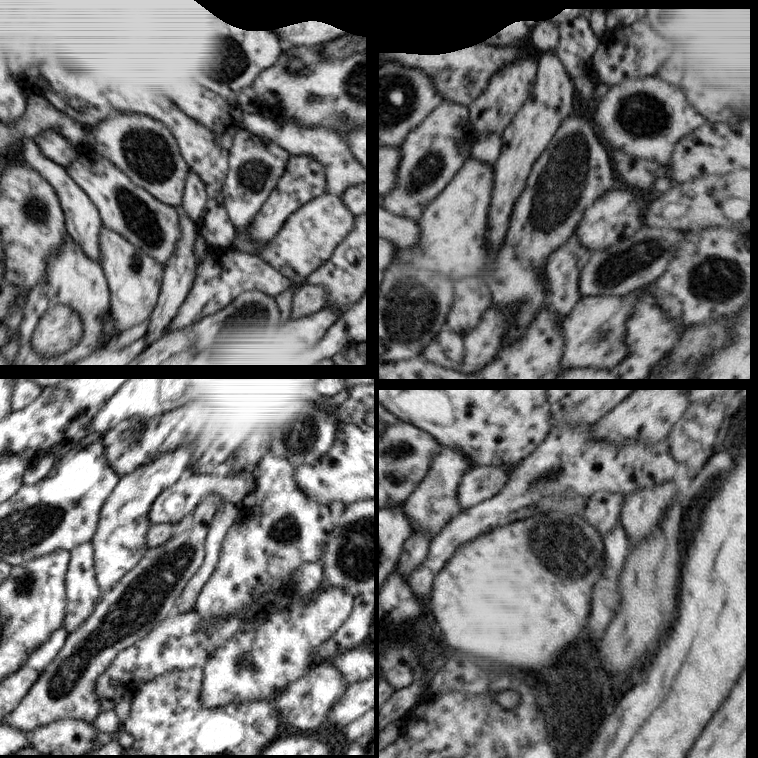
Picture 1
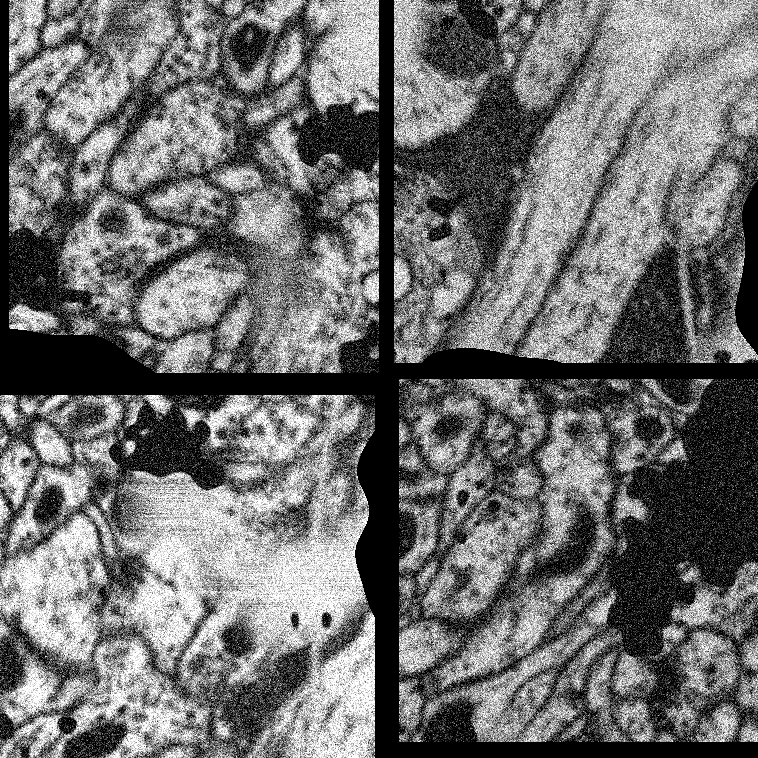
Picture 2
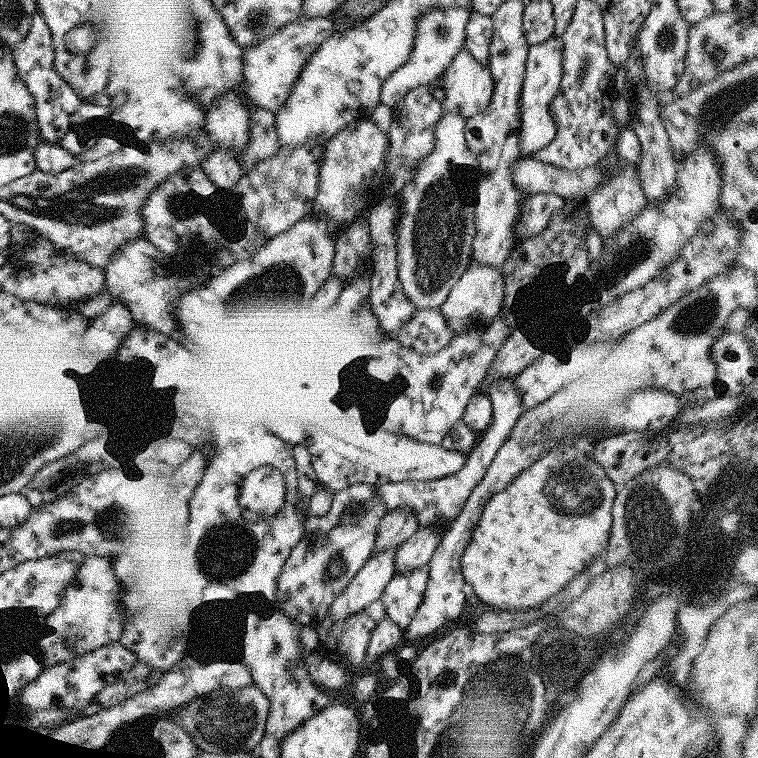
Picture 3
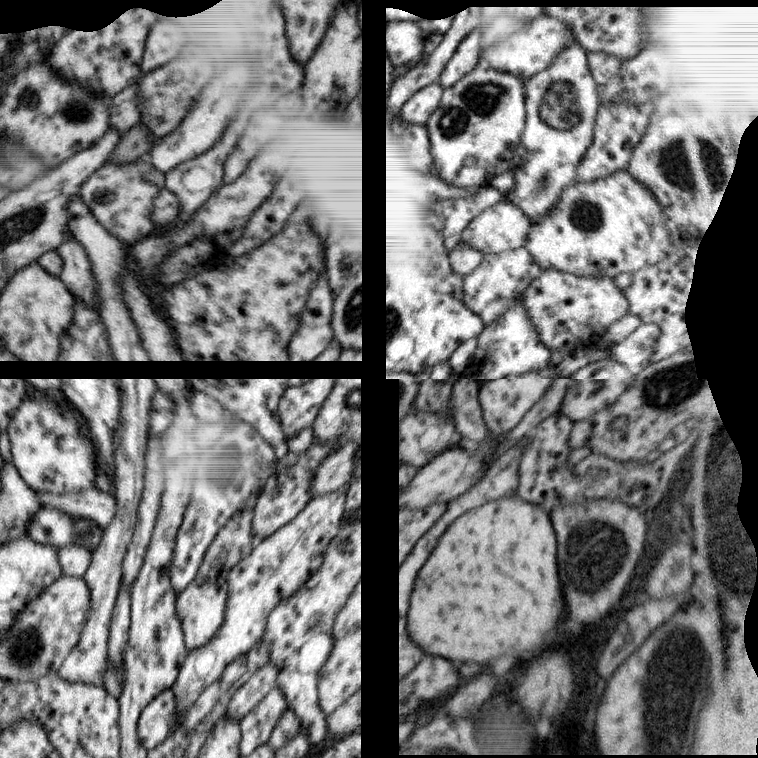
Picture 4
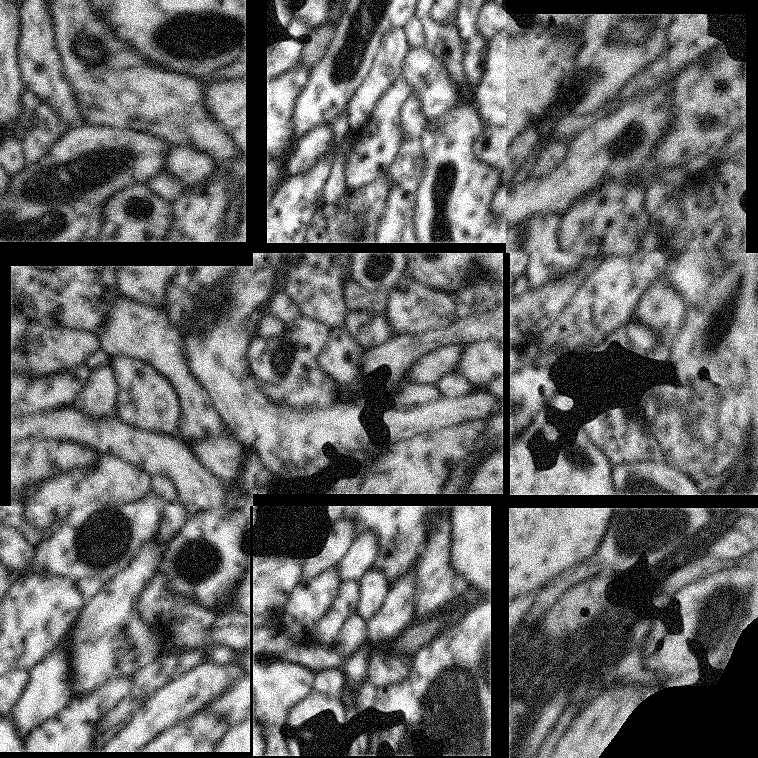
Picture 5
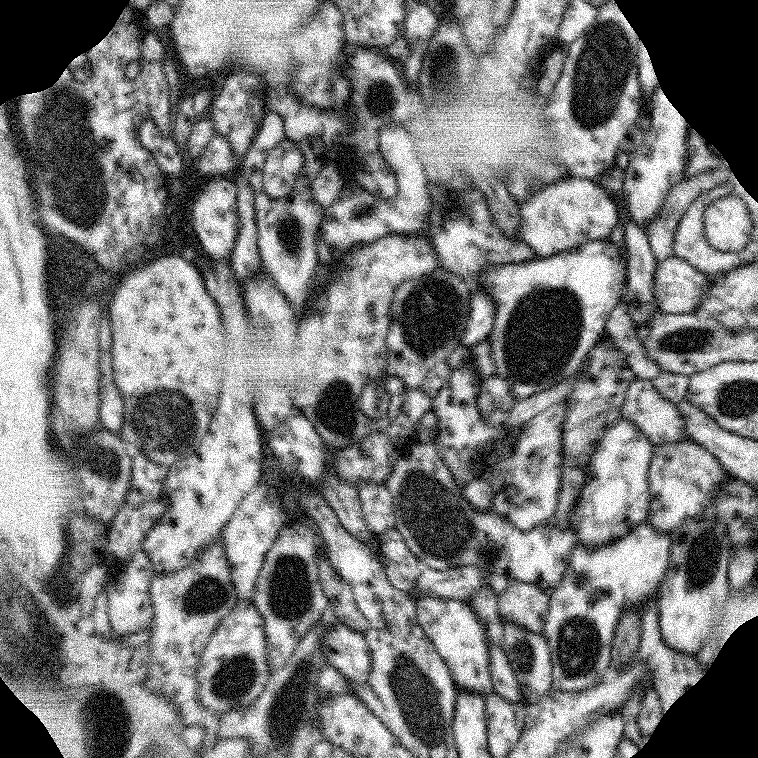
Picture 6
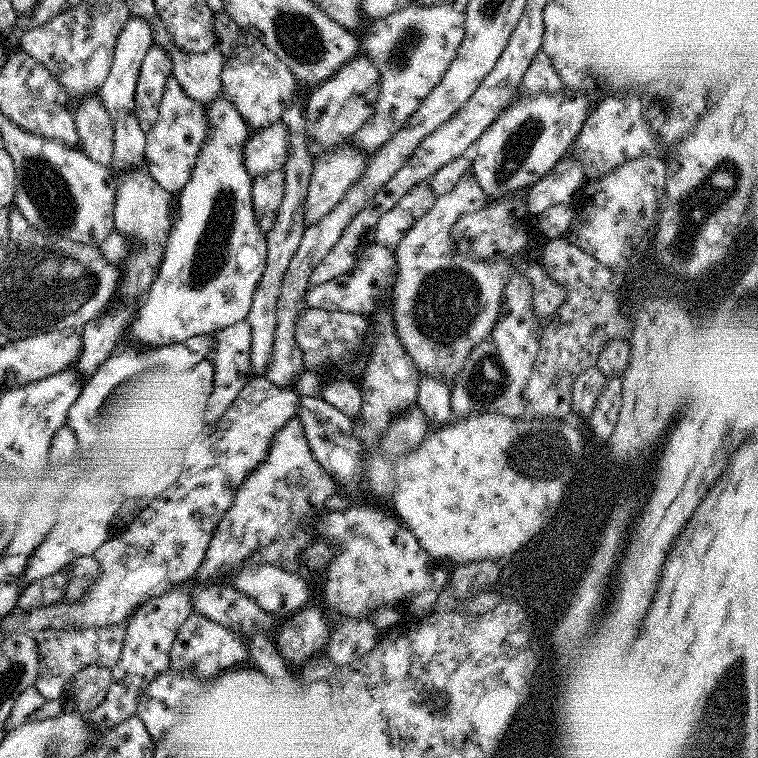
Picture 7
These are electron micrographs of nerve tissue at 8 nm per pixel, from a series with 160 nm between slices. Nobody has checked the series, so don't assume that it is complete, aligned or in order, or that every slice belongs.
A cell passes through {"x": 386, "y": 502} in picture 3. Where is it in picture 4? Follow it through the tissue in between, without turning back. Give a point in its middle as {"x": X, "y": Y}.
{"x": 301, "y": 626}

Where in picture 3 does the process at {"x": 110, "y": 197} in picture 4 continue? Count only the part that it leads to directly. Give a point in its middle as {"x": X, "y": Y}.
{"x": 273, "y": 64}

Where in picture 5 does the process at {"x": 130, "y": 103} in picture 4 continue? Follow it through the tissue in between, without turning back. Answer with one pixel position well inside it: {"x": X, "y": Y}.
{"x": 316, "y": 12}

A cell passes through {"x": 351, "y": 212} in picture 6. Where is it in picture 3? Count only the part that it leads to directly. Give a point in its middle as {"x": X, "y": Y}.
{"x": 262, "y": 495}

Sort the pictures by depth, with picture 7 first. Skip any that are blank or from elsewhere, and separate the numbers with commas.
7, 2, 1, 6, 3, 5, 4

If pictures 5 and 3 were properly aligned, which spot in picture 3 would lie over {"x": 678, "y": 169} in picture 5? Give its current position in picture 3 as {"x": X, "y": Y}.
{"x": 738, "y": 205}

